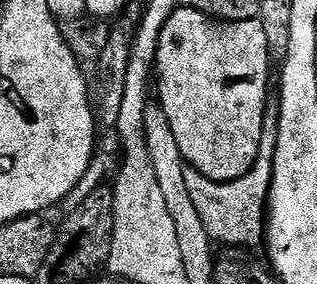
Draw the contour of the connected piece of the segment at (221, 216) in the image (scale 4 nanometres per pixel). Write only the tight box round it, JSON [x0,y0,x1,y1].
[195,167,273,246]

